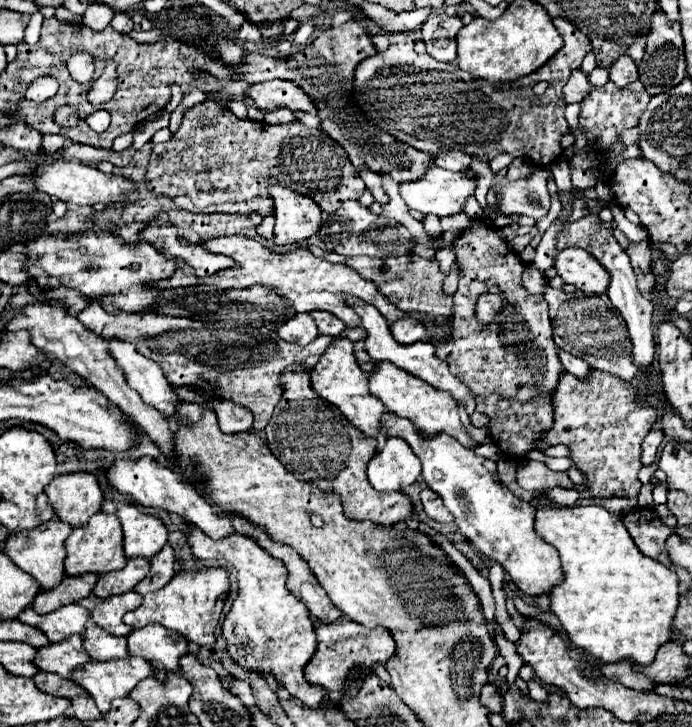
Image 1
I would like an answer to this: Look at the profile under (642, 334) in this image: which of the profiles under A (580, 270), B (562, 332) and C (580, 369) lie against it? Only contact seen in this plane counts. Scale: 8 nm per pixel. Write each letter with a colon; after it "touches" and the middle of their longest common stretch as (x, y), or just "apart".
A: touches (595, 258)
B: touches (619, 312)
C: apart

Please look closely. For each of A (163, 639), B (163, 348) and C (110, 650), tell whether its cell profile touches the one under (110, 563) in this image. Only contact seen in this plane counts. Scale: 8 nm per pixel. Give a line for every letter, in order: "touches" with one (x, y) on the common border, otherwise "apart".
A: apart
B: apart
C: apart

